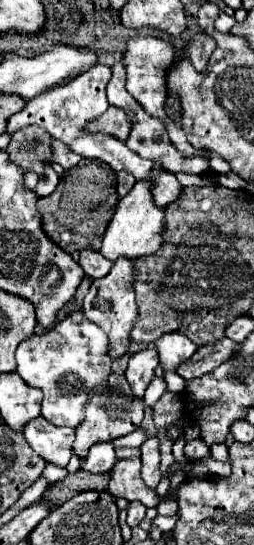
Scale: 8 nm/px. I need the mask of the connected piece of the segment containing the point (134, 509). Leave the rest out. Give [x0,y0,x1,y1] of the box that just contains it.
[127,503,145,527]

